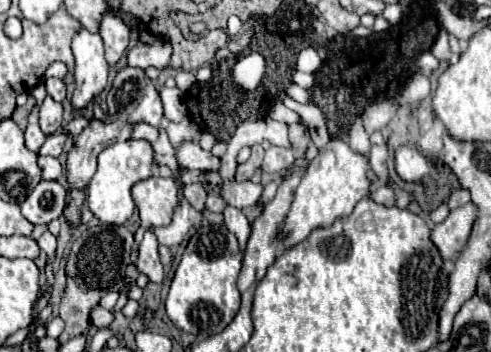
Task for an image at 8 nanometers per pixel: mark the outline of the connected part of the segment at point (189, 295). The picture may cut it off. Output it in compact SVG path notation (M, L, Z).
M204 220L190 238L170 284L166 312L172 324L194 336L214 336L222 332L240 310L240 292L236 288L240 266L242 250L236 236L224 224Z

